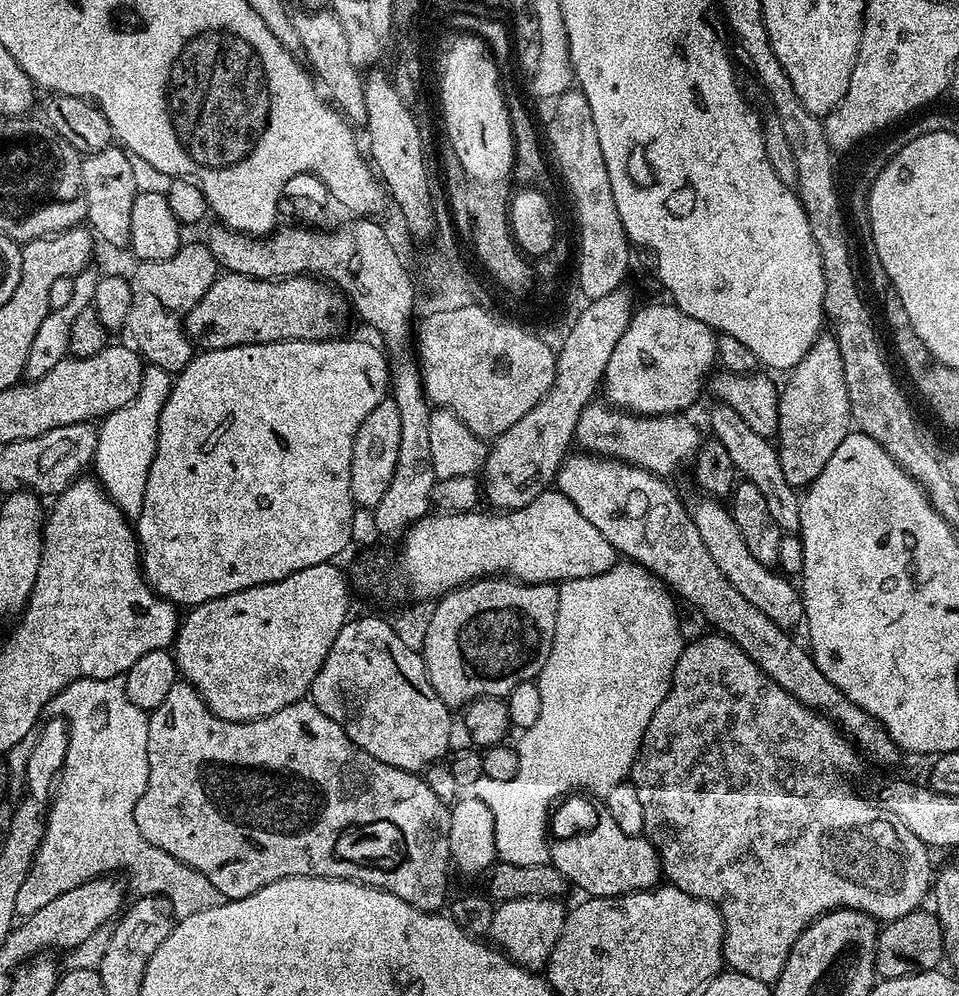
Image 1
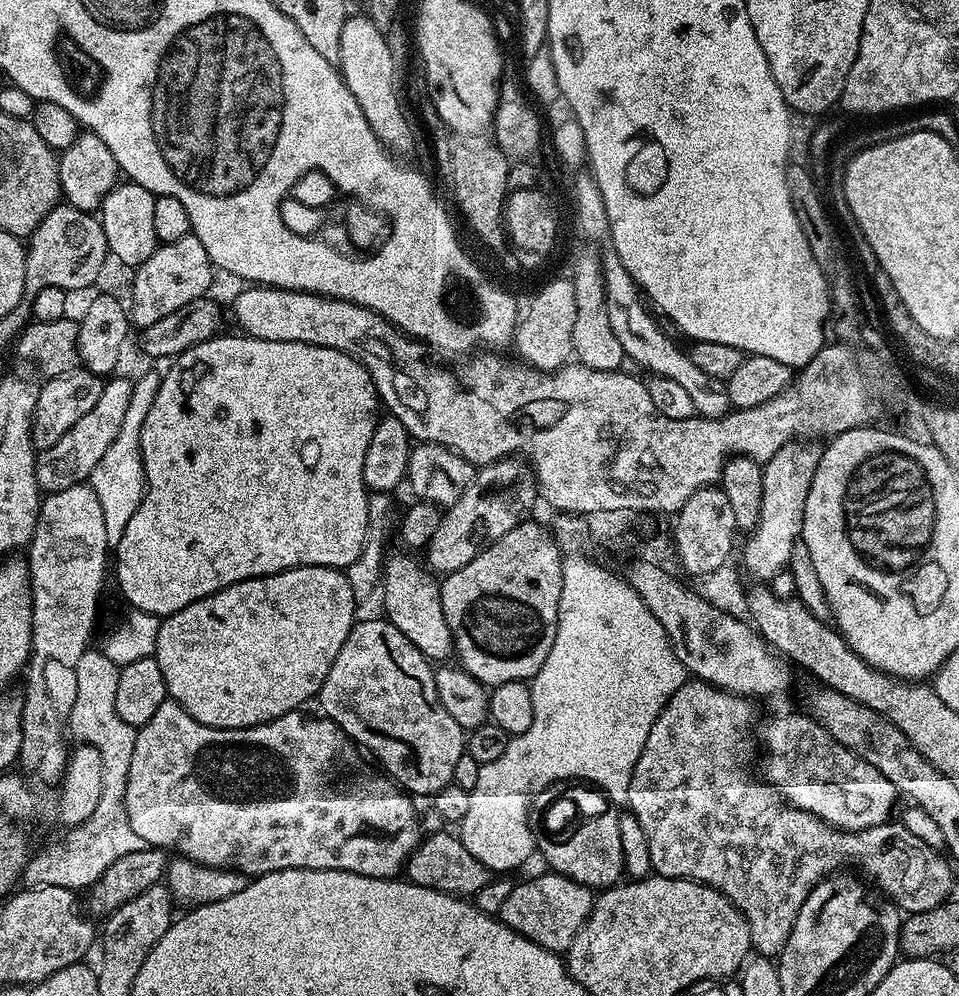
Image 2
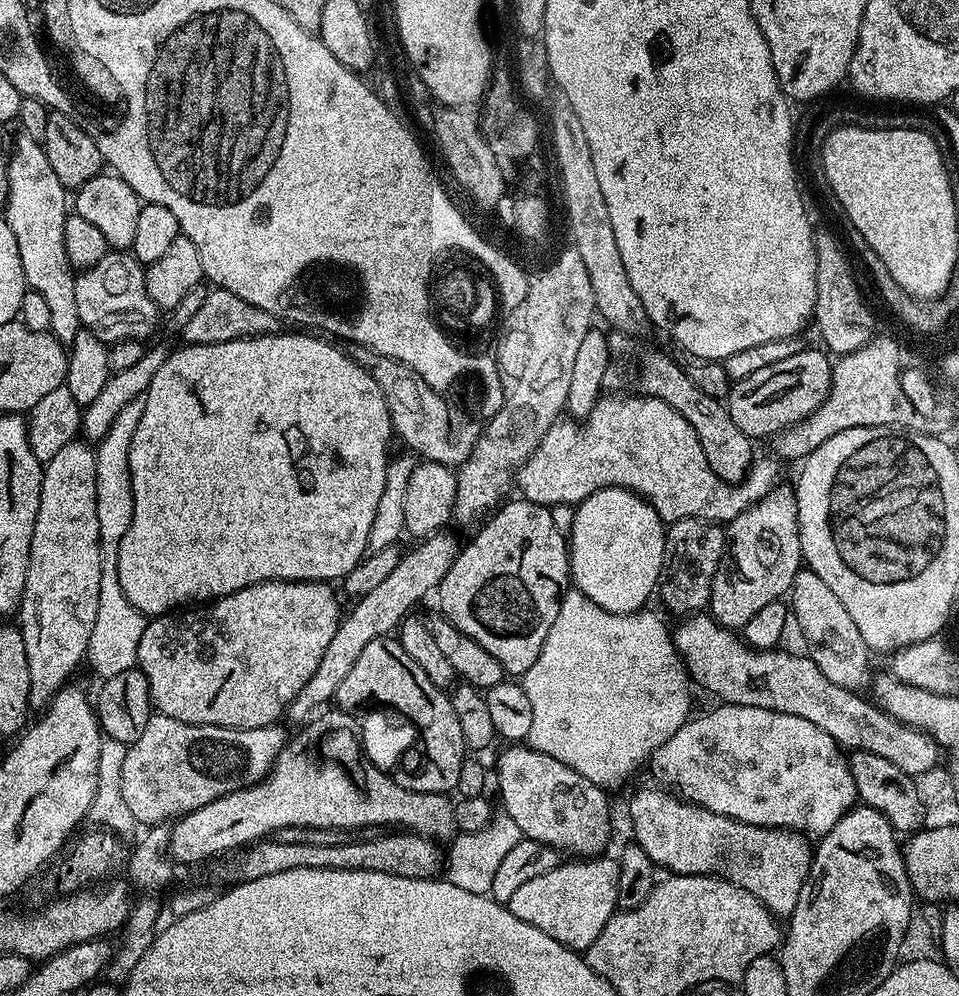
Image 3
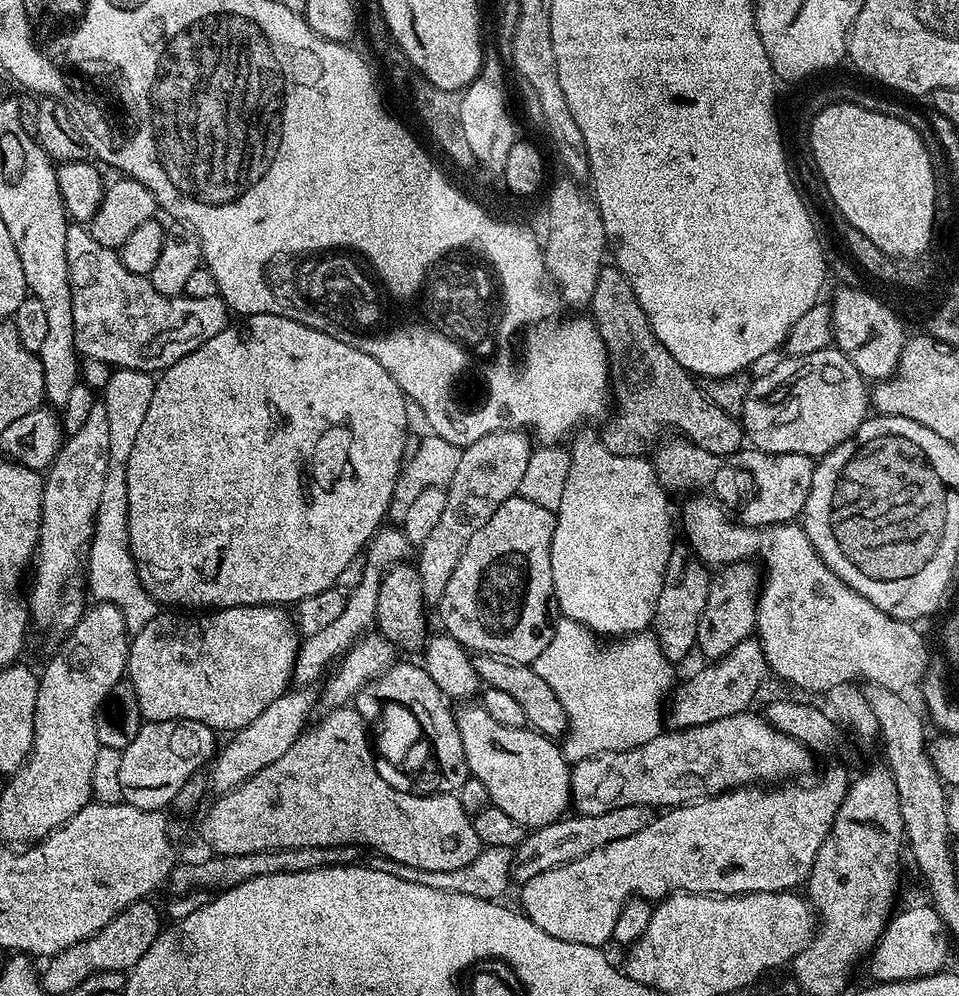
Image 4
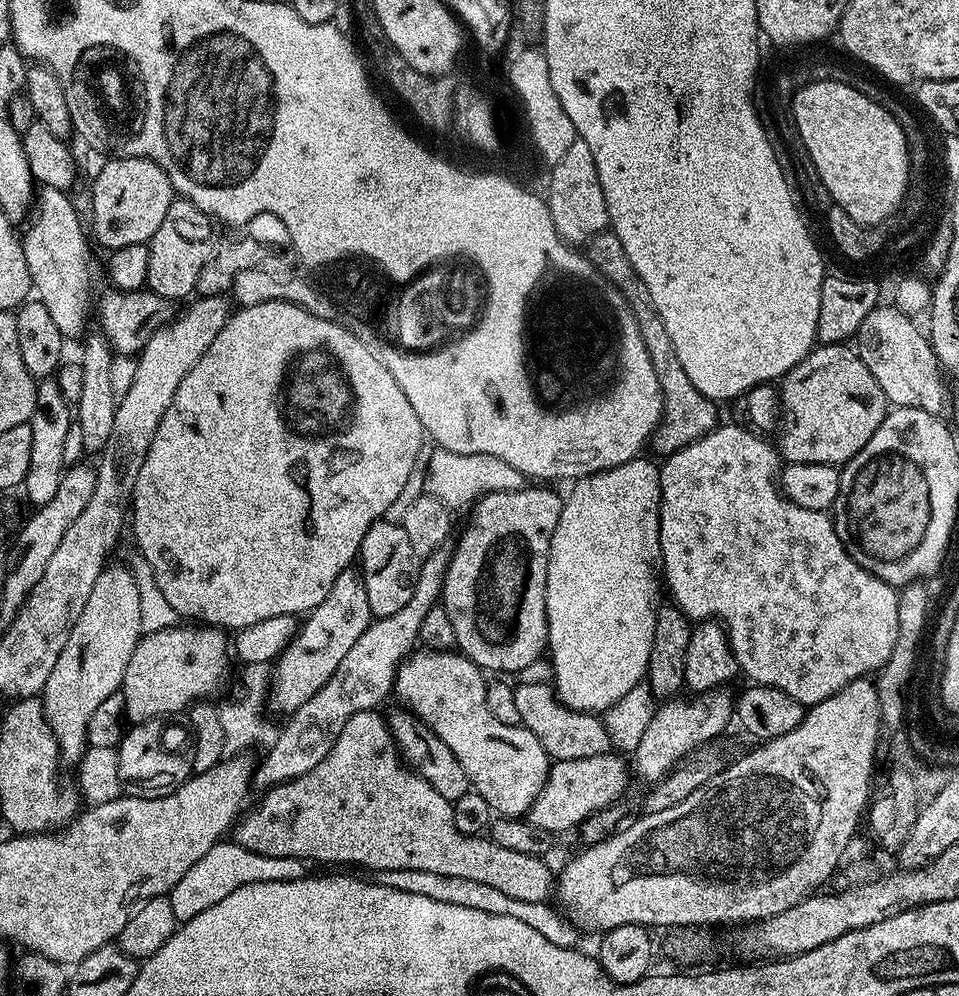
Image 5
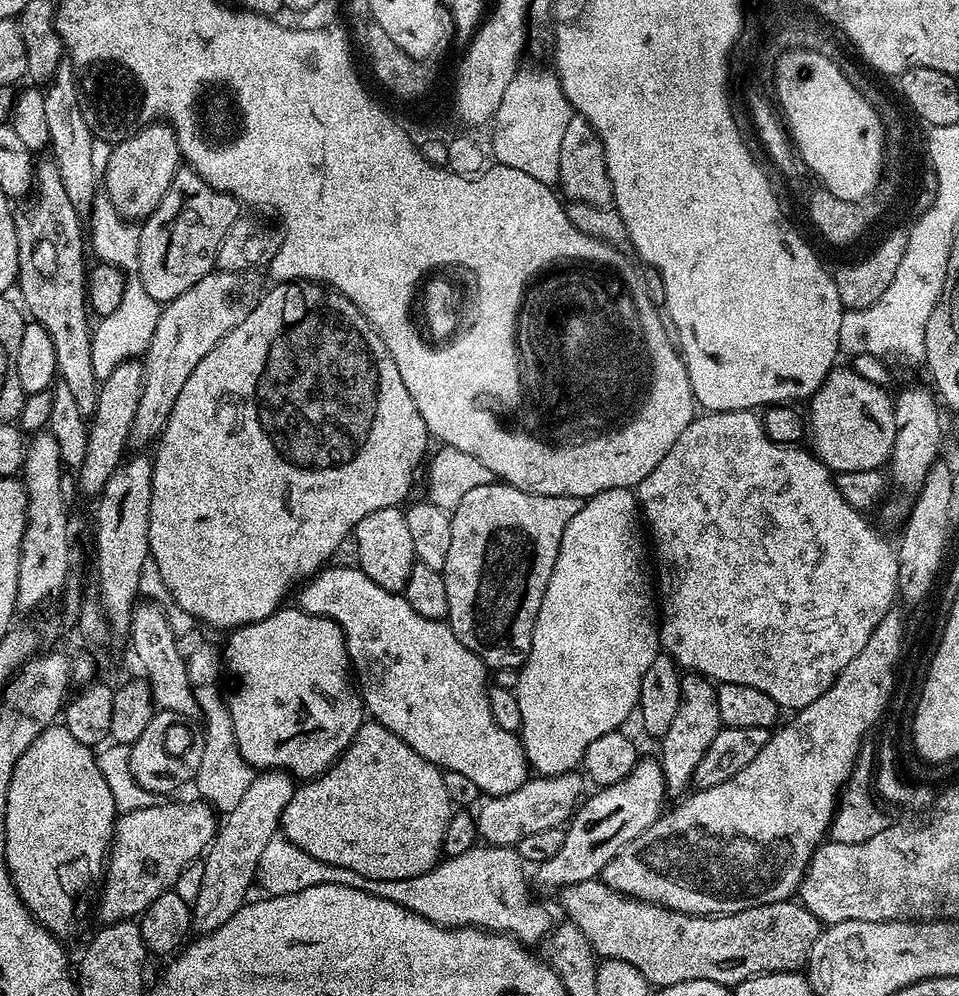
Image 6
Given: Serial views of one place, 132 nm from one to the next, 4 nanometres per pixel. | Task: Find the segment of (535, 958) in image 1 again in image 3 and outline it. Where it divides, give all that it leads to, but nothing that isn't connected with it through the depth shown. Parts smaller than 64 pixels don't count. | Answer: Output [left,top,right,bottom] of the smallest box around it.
[506,854,620,954]

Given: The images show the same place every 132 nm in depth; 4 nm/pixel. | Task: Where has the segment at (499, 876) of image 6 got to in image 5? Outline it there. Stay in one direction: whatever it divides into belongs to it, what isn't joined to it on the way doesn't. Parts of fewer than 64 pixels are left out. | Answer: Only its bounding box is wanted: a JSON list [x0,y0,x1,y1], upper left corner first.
[410,870,581,948]

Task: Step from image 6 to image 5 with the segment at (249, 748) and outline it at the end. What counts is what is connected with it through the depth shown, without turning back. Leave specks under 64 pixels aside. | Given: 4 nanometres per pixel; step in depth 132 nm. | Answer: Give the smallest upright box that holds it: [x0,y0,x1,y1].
[266,567,373,714]

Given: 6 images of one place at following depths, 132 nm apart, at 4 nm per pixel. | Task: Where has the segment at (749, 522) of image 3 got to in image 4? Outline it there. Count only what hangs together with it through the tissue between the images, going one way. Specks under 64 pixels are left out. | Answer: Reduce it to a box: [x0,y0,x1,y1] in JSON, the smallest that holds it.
[696,562,762,661]

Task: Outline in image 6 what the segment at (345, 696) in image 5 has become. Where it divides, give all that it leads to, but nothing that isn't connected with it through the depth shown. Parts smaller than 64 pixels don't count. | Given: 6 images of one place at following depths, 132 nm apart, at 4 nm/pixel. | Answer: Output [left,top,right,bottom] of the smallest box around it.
[192,770,298,932]

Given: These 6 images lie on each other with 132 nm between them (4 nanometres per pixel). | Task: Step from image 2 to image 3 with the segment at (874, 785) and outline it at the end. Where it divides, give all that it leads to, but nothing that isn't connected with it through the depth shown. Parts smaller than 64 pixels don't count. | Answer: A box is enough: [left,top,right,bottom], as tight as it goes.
[650,702,858,834]

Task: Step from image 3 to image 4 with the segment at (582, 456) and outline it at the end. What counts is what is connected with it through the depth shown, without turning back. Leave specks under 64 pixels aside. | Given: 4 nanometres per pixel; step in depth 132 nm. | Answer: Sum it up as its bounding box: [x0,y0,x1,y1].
[654,438,817,528]

